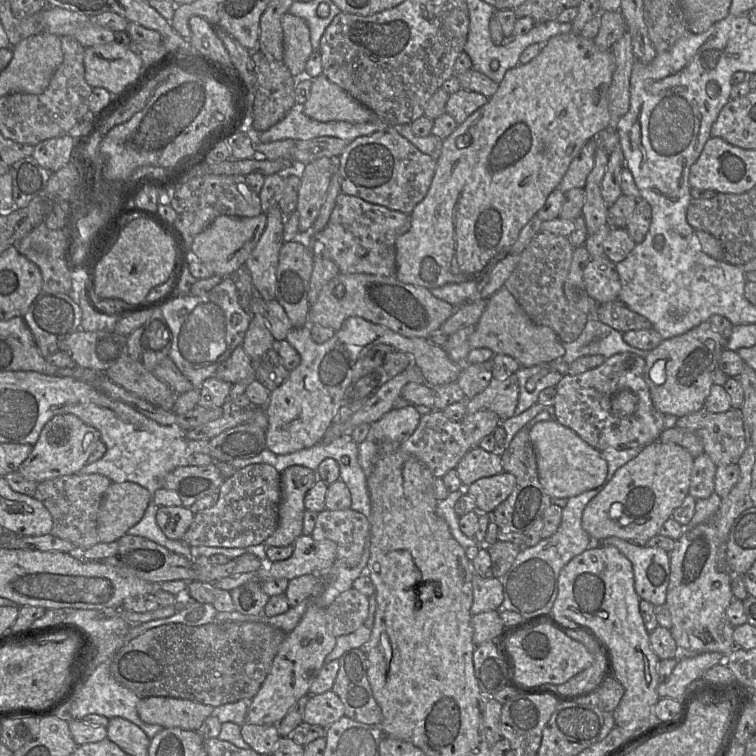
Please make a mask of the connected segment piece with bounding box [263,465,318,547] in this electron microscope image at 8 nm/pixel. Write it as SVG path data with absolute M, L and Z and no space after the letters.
M299 465L290 466L280 473L278 526L263 543L265 547L290 546L303 535L304 498L317 480L315 471Z

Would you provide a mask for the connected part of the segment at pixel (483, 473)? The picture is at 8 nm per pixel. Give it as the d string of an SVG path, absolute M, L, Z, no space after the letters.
M472 447L455 470L463 487L468 487L478 479L504 472L499 452L488 452L480 447Z

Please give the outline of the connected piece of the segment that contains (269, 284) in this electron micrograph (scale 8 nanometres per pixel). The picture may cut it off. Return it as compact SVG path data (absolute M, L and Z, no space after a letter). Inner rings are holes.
M277 206L266 212L267 223L256 247L246 261L253 285L265 301L276 299L277 267L284 244L285 216Z

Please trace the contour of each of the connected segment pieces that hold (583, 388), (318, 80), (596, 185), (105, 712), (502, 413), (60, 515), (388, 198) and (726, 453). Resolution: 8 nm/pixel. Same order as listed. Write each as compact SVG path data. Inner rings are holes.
M623 352L606 358L601 365L584 373L563 375L555 386L556 396L552 406L554 419L573 430L585 442L599 451L644 447L655 440L659 440L659 436L664 430L663 419L665 414L658 411L653 405L649 386L644 379L645 366L644 357L631 352ZM624 389L631 390L638 397L638 403L633 414L618 418L611 414L611 400L617 392Z
M322 74L312 80L309 97L299 107L305 115L320 122L346 121L365 124L376 118L369 108Z
M597 147L594 155L594 166L586 179L585 202L581 216L585 219L587 233L592 235L608 224L607 209L601 194L601 182L604 177L609 152L601 147Z
M114 657L100 664L90 675L87 675L86 680L70 701L70 718L81 720L83 717L90 714L101 715L108 719L123 718L137 725L151 740L157 733L163 730L163 727L146 724L139 718L137 703L140 698L135 693L116 682L111 674L111 664L113 660Z
M516 374L505 378L492 378L489 385L479 394L466 400L467 414L479 410L491 410L501 420L515 416L519 398L519 383Z
M71 474L39 482L34 497L50 512L53 526L51 535L72 542L83 552L96 545L97 517L102 497L112 481L101 474Z
M393 127L354 139L336 160L341 193L409 215L427 194L436 169L431 156L422 153Z
M704 407L696 412L679 417L676 426L692 432L701 441L704 452L718 467L737 464L746 448L743 415L740 409L731 408L726 412L713 413Z

